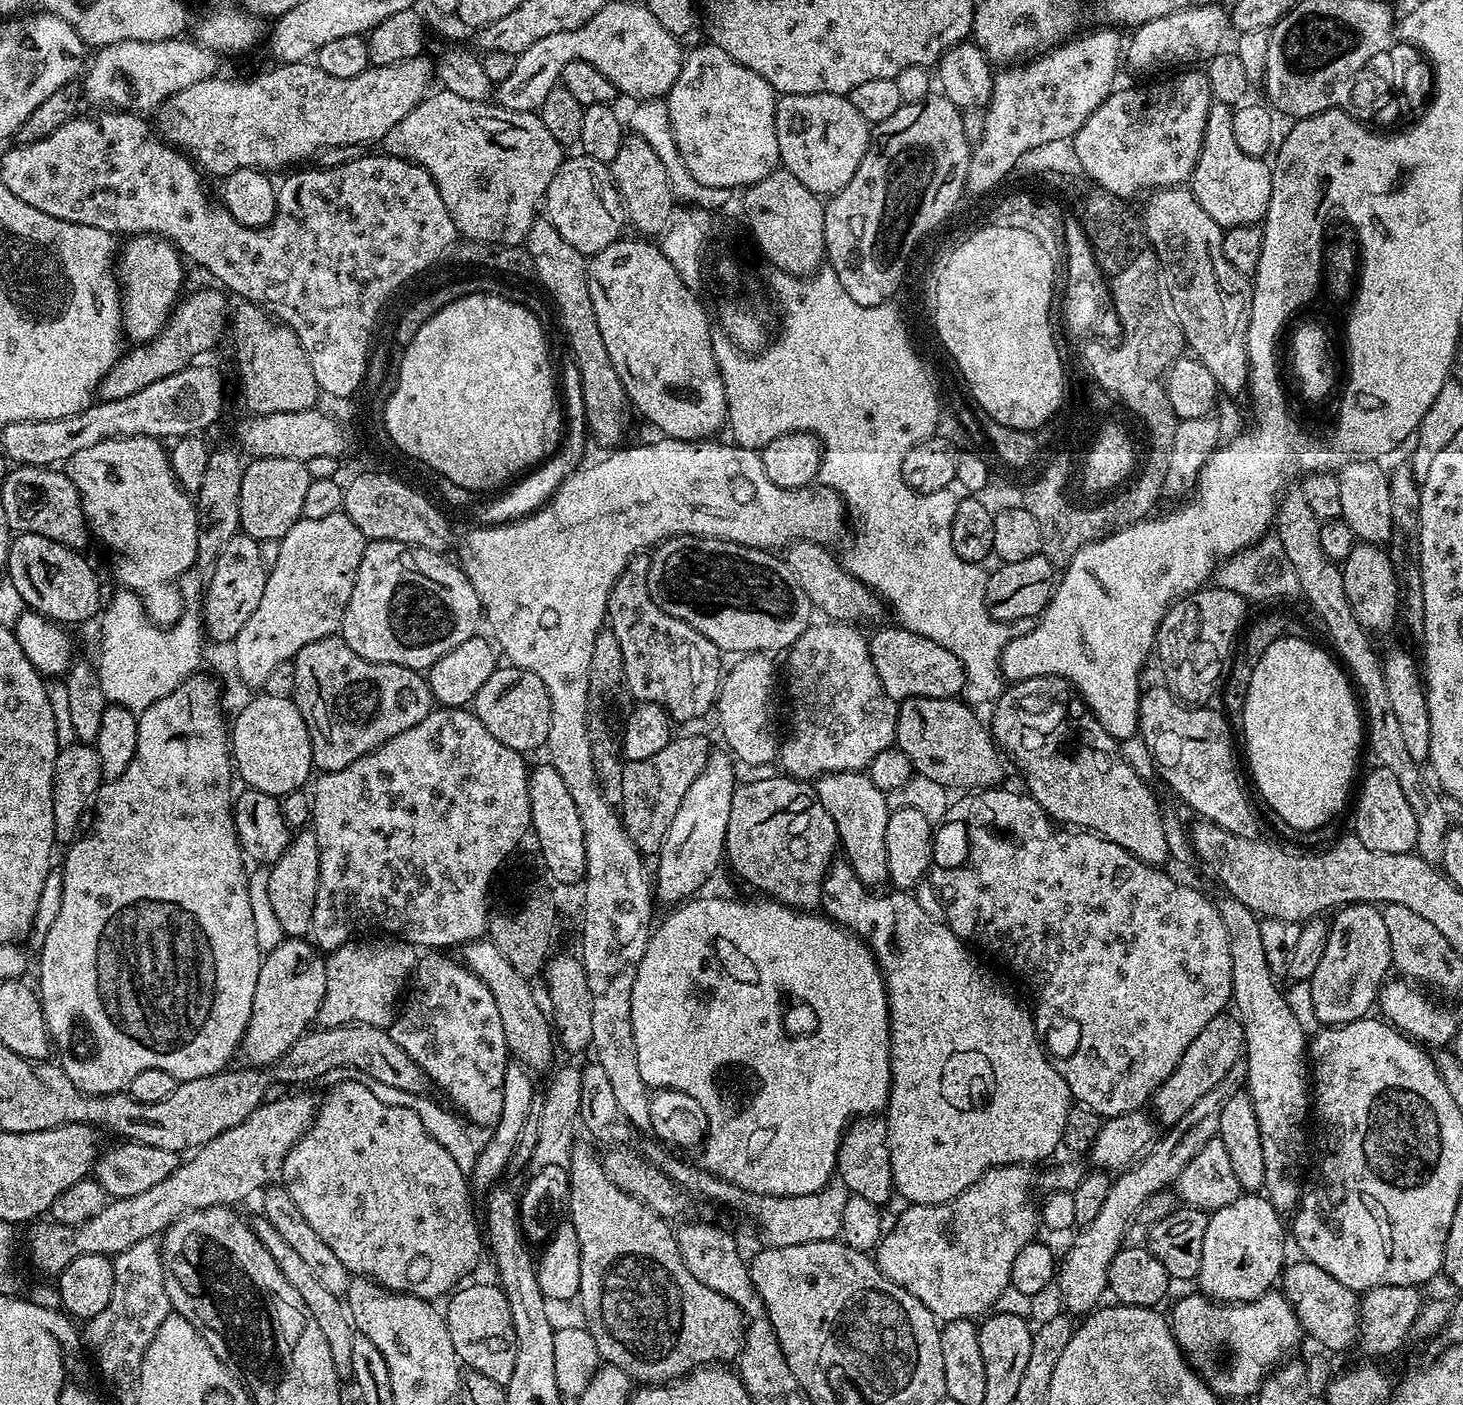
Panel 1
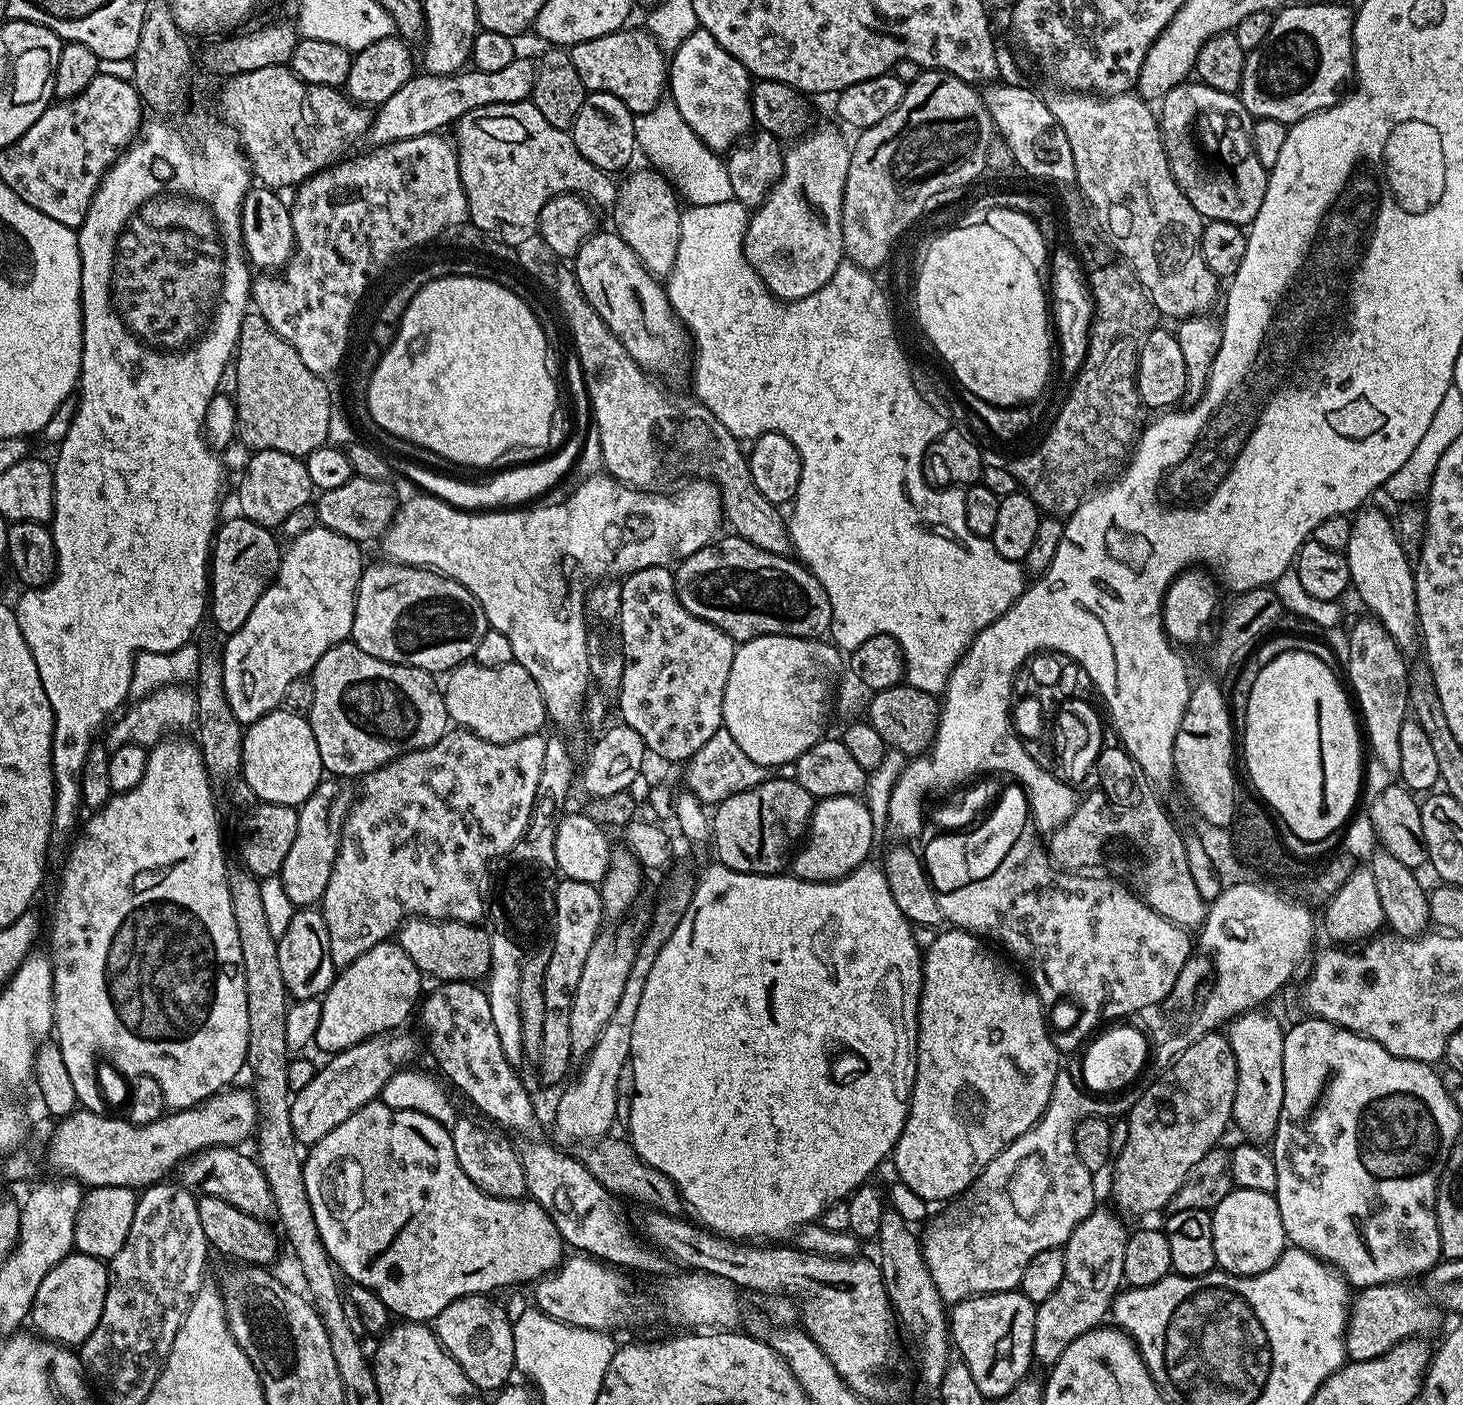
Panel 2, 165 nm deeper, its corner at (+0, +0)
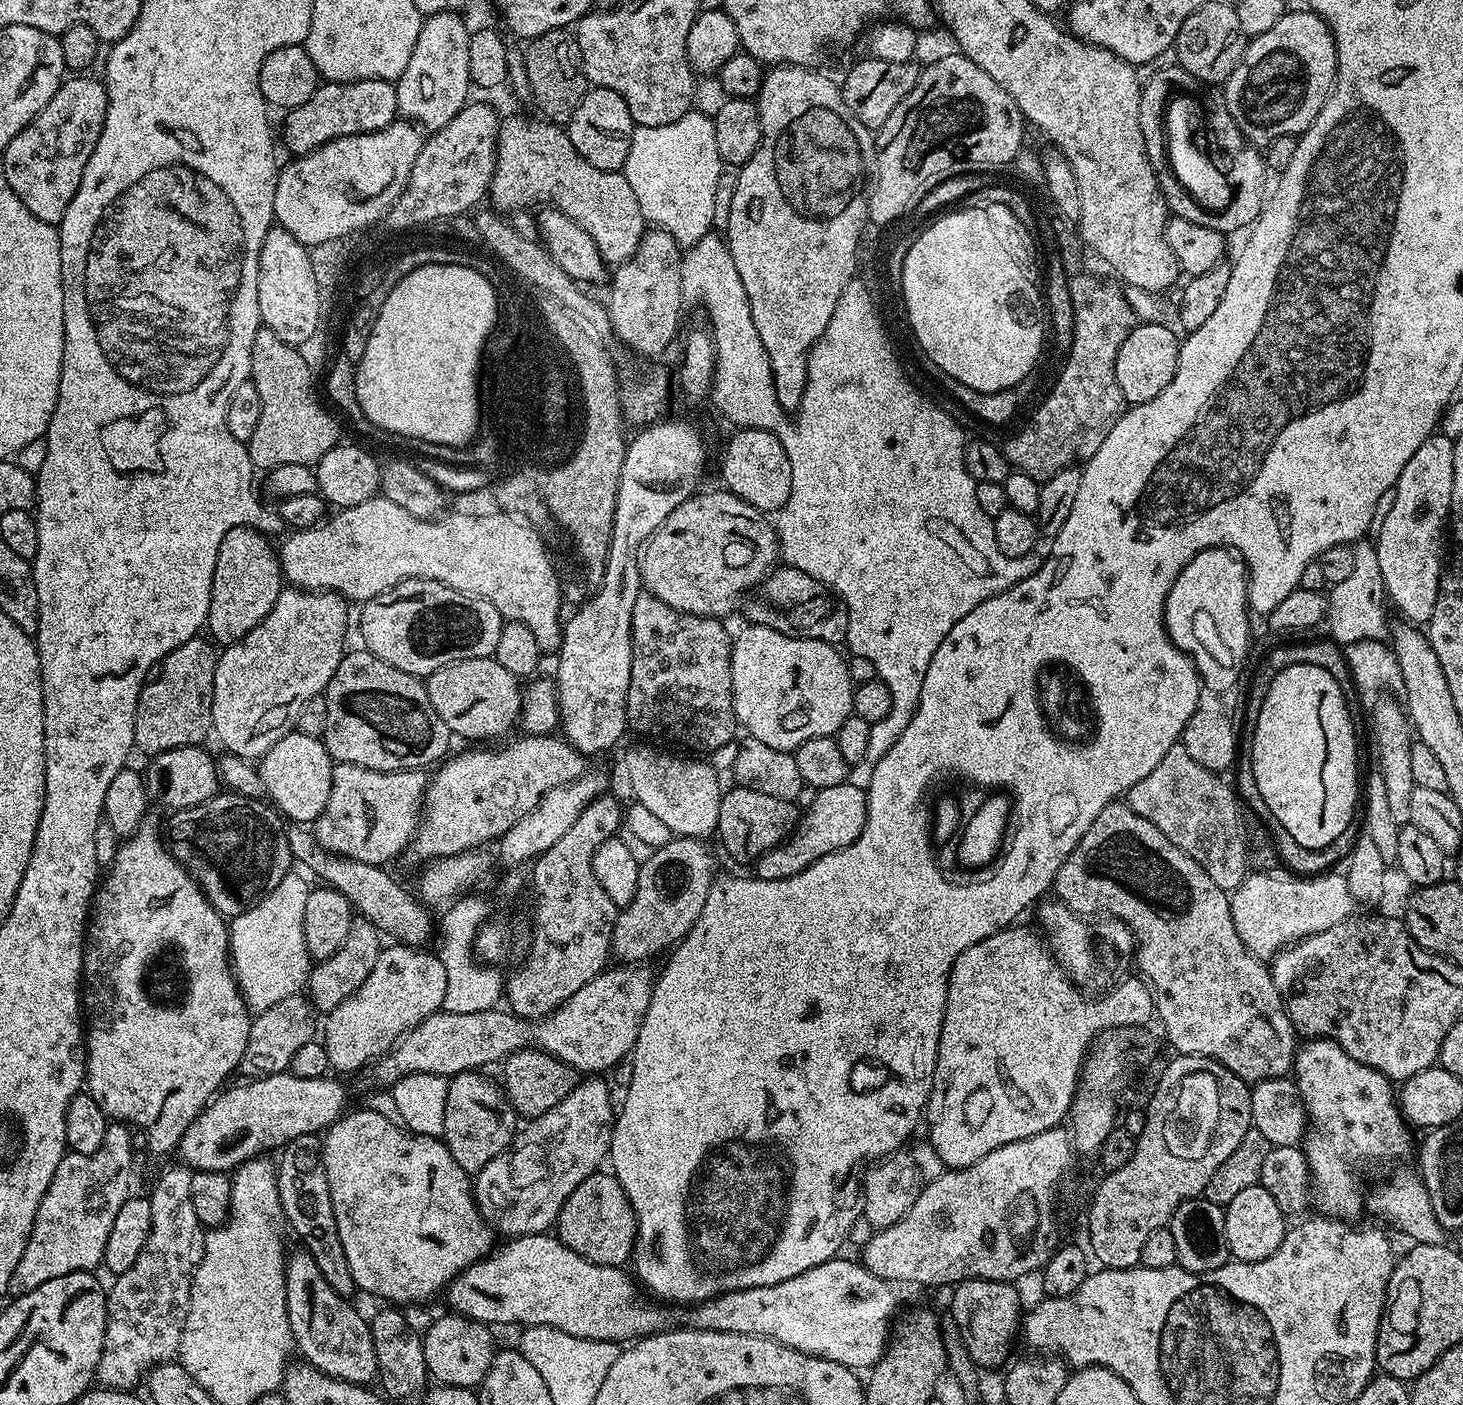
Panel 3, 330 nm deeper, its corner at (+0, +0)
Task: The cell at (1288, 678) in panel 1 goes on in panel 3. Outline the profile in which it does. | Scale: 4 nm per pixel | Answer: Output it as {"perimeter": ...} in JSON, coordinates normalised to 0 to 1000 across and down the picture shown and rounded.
{"perimeter":[[[888,473],[871,479],[870,485],[868,487],[867,493],[865,494],[865,500],[863,500],[863,508],[860,508],[860,517],[857,520],[856,547],[857,548],[857,557],[860,557],[860,565],[863,565],[863,571],[865,571],[867,574],[867,581],[874,582],[874,585],[876,585],[876,588],[879,588],[879,591],[882,591],[882,596],[884,596],[884,599],[887,599],[887,602],[891,604],[906,603],[909,599],[912,599],[912,596],[915,596],[915,594],[917,594],[917,591],[920,591],[921,586],[925,586],[925,581],[924,580],[926,578],[928,580],[927,518],[924,515],[926,515],[925,510],[921,507],[917,491],[915,491],[915,485],[912,485],[912,483],[909,483],[909,480],[906,477],[904,477],[901,474]]]}

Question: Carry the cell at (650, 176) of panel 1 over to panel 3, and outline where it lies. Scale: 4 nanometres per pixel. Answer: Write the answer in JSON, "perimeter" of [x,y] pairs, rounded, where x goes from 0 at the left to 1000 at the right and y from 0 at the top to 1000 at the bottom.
{"perimeter":[[[444,162],[440,166],[436,178],[427,188],[423,189],[418,196],[418,206],[416,208],[414,219],[418,238],[421,238],[428,247],[437,253],[451,253],[457,248],[457,244],[462,239],[462,233],[465,231],[465,221],[469,219],[466,209],[466,174],[452,162]]]}

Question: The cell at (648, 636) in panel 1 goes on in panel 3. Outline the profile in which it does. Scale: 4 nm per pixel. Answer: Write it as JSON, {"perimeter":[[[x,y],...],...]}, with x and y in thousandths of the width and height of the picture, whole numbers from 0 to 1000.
{"perimeter":[[[438,421],[436,428],[433,428],[432,441],[429,517],[433,522],[435,520],[437,525],[450,528],[462,534],[470,534],[473,537],[485,537],[501,529],[500,523],[504,521],[503,506],[500,502],[501,453],[499,450],[498,453],[497,448],[492,444],[494,443],[486,438],[475,438],[466,434],[461,434],[461,431],[455,431],[455,428],[452,428],[445,421]]]}

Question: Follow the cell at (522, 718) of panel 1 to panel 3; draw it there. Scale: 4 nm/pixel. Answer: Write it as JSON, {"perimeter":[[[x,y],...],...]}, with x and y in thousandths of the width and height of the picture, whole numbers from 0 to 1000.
{"perimeter":[[[336,467],[329,468],[316,468],[313,471],[308,471],[299,477],[297,477],[291,482],[291,489],[294,502],[299,505],[299,511],[305,514],[310,525],[318,524],[323,528],[331,528],[328,527],[336,527],[338,524],[344,524],[350,517],[353,517],[355,507],[358,505],[358,493],[356,485],[349,477],[340,474],[340,471]]]}

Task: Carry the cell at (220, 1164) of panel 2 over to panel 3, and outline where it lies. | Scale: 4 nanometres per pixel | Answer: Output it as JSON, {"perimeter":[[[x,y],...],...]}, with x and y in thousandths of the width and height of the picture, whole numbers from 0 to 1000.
{"perimeter":[[[203,890],[200,894],[199,892],[196,895],[193,906],[195,915],[195,932],[202,962],[206,962],[208,964],[206,966],[222,979],[228,979],[240,985],[254,986],[258,979],[254,942],[249,937],[248,940],[241,927],[232,922],[226,915],[226,912],[220,910],[220,904],[217,904],[217,898],[215,898],[215,895],[212,895],[211,891]]]}

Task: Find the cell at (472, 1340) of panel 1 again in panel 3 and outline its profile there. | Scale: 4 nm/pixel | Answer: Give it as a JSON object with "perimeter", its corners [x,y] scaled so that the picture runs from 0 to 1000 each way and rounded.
{"perimeter":[[[306,936],[299,937],[288,951],[293,979],[301,986],[325,989],[332,981],[332,975],[335,975],[335,969],[340,962],[336,954],[337,946],[318,937]]]}

